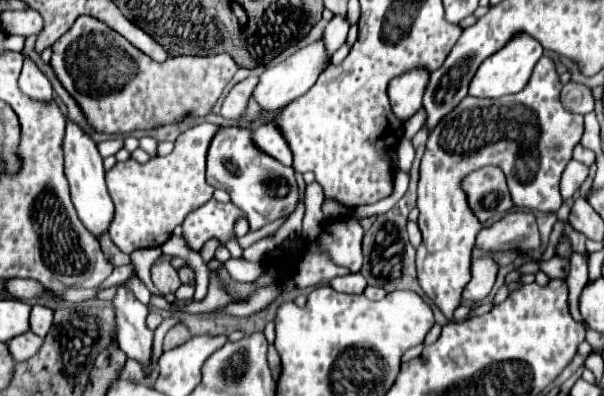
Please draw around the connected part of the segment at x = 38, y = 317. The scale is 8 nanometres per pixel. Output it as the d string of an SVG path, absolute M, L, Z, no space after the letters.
M34 304L32 306L32 314L30 314L30 330L38 336L46 336L50 332L50 326L52 326L52 320L54 320L54 312L46 306L40 306L40 304Z

